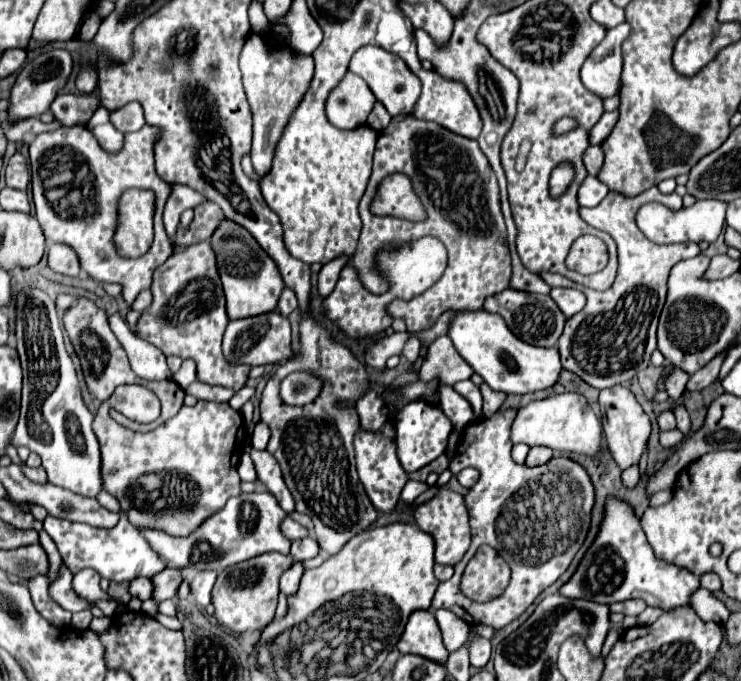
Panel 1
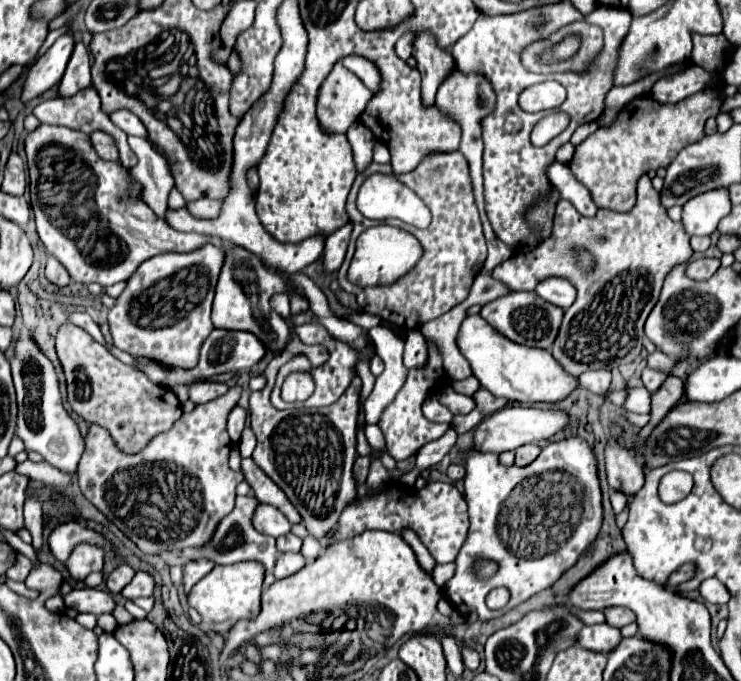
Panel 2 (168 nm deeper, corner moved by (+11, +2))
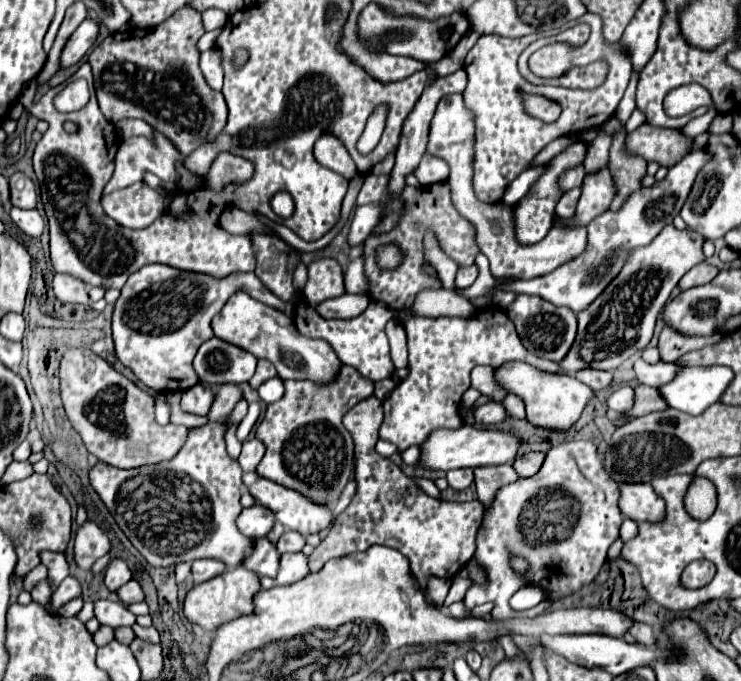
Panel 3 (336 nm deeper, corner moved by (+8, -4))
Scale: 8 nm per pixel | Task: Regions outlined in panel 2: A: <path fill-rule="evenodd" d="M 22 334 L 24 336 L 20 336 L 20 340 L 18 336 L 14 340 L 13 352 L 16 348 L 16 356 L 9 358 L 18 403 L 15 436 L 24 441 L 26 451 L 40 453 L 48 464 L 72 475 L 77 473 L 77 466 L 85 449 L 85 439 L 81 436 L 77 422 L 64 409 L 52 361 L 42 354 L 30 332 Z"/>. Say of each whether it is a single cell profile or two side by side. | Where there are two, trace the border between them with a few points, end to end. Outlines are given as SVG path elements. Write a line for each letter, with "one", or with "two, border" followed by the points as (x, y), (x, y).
A: one

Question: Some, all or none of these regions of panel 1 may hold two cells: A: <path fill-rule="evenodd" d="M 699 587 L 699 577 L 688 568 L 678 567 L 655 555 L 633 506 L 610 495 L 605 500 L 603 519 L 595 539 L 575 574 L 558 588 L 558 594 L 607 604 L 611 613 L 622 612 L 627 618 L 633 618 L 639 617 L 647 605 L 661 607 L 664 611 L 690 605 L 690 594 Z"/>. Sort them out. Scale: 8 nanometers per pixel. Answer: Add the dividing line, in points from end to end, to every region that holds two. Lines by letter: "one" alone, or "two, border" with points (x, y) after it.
A: two, border (647, 604), (640, 598), (629, 598), (614, 601), (609, 605)

